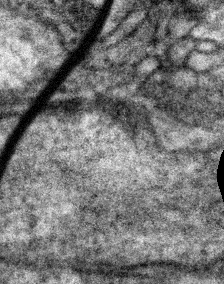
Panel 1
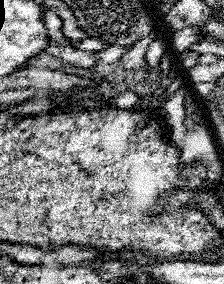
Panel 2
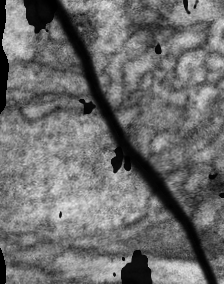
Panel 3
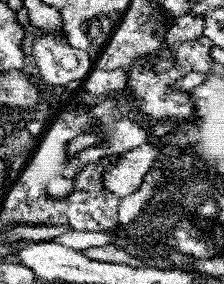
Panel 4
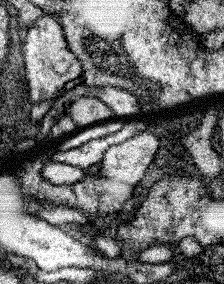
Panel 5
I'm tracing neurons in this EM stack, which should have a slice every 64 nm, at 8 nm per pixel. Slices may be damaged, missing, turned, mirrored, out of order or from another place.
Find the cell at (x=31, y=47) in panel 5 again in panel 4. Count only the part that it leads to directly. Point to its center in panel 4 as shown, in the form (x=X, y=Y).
(x=58, y=64)

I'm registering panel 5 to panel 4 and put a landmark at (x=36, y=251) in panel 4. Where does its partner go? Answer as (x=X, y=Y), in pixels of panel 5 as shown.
(x=40, y=241)

